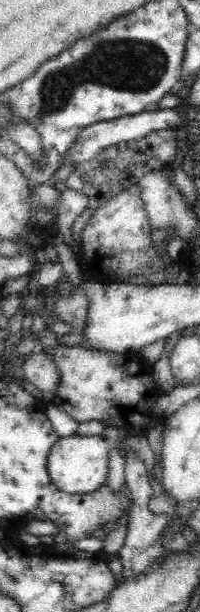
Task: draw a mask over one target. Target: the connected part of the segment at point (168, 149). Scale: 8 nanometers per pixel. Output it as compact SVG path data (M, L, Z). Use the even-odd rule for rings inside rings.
M171 128L151 131L141 139L102 149L93 159L78 164L66 184L69 189L85 194L88 197L88 207L94 210L123 190L136 188L137 181L145 174L172 162L177 149L177 135Z

